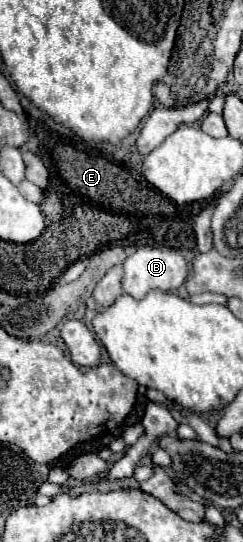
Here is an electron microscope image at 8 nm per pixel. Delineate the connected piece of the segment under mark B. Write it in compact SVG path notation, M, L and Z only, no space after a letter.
M140 246L132 256L124 260L122 288L126 294L130 294L136 300L144 298L154 288L170 292L170 290L180 288L186 282L188 270L190 270L190 264L180 250L174 250L168 246Z

